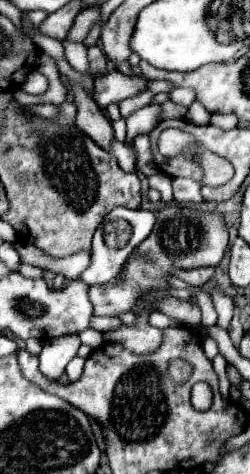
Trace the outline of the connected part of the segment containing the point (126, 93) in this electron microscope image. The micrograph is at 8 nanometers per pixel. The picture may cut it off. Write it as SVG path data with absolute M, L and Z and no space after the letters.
M110 71L106 77L94 81L94 99L100 107L108 107L110 103L120 103L128 97L140 95L148 89L148 79L144 77L128 77L120 71Z

